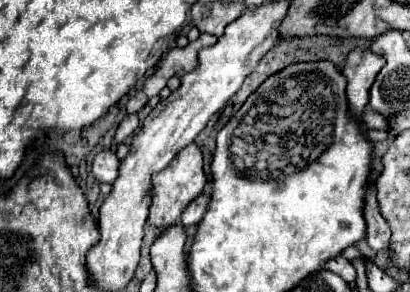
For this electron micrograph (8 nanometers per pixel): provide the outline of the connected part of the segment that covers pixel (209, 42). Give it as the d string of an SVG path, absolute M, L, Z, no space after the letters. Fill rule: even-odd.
M200 34L198 40L190 42L188 46L184 48L172 48L166 58L158 64L158 68L154 70L152 76L148 76L146 84L130 96L128 104L126 104L126 112L140 112L146 102L152 98L152 96L158 96L158 92L166 86L166 82L172 78L172 76L184 76L188 72L192 72L194 68L198 68L198 52L206 46L214 46L216 44L216 36L210 36L210 34Z

